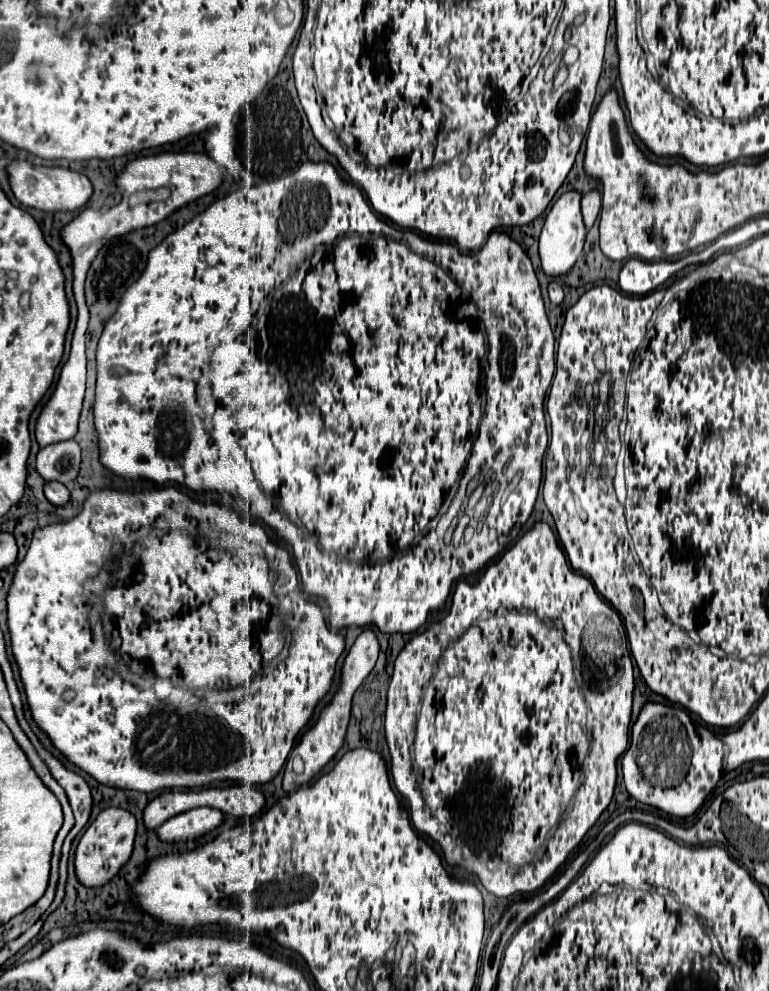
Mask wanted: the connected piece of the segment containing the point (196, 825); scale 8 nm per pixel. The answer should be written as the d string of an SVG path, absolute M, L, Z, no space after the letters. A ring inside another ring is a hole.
M192 808L164 822L156 832L166 842L194 840L210 830L214 830L224 820L224 814L216 808Z

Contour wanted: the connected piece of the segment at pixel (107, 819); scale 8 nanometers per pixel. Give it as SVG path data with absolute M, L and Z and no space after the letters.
M106 808L88 826L76 848L76 876L84 886L102 886L128 862L133 851L137 820L124 808Z

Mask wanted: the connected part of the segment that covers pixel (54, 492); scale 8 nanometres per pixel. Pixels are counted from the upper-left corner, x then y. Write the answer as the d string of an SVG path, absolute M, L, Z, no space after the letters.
M48 482L44 486L44 496L52 506L64 506L70 500L68 488L64 484L60 484L60 482Z

